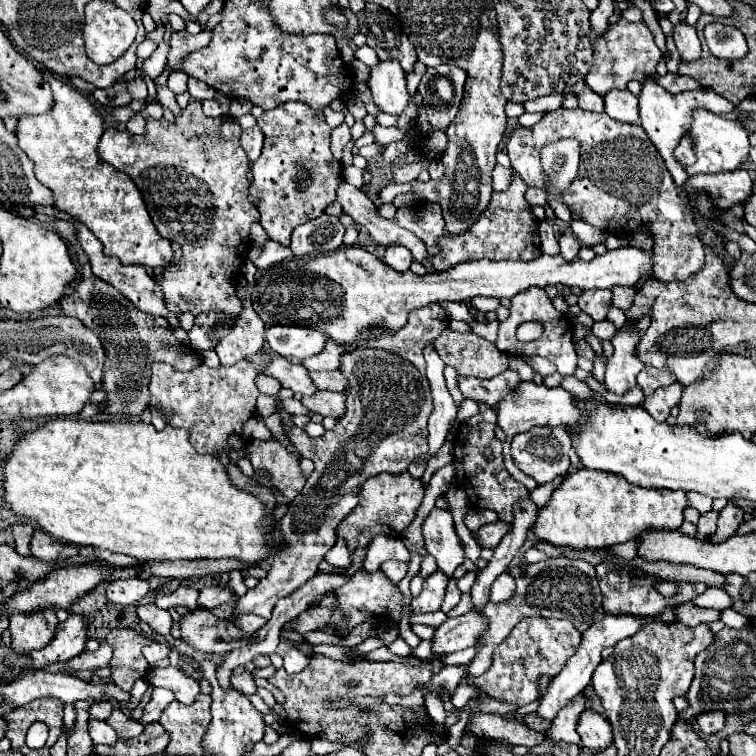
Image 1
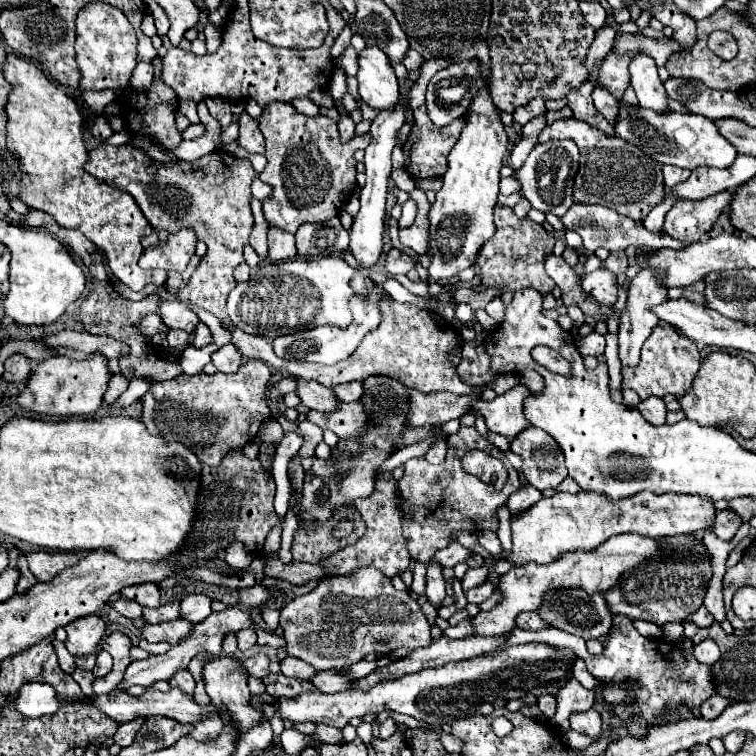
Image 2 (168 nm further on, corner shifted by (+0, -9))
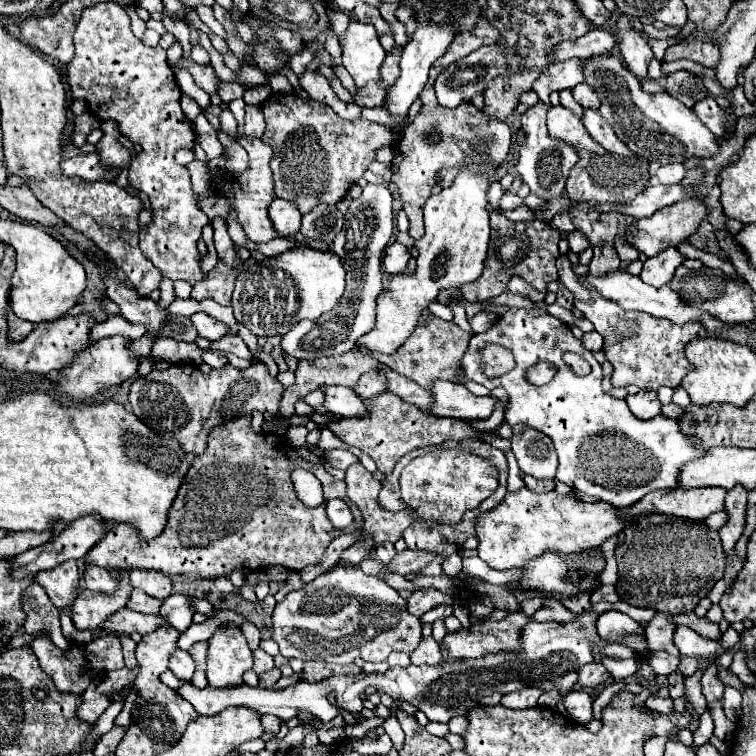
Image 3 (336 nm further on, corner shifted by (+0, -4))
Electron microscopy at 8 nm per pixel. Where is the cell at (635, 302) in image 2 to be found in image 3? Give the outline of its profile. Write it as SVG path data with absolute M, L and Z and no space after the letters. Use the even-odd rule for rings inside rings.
M667 248L667 250L659 252L657 256L647 258L639 276L643 282L649 282L651 286L661 288L667 282L671 282L677 266L681 266L683 260L685 258L677 252L677 248Z

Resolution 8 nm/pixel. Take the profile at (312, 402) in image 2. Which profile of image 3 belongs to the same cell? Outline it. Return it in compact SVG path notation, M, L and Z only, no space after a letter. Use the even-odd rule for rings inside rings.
M321 386L325 400L323 406L327 408L327 412L337 414L337 416L363 416L365 414L365 406L361 402L361 398L351 392L351 388L345 386Z

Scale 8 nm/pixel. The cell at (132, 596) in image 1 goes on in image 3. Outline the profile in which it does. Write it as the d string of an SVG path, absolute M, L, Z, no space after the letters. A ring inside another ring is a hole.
M129 572L131 586L141 588L149 596L157 600L165 600L171 594L171 580L167 576L161 576L161 572Z

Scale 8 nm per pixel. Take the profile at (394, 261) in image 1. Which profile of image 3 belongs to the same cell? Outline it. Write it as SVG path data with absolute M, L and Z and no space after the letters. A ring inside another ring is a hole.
M393 242L385 248L385 258L383 258L383 266L387 270L387 274L391 276L397 276L397 274L405 274L405 268L407 268L407 262L409 262L409 250L399 244L399 242Z

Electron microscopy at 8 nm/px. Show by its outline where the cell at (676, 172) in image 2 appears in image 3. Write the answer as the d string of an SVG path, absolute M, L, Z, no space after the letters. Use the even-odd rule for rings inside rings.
M673 162L673 164L661 166L655 176L657 176L657 180L661 184L677 184L677 182L681 182L685 178L685 172L687 172L687 168L683 164Z

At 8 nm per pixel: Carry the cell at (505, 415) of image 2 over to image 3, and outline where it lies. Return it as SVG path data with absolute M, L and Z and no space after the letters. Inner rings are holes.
M447 380L441 384L433 384L431 390L435 394L433 414L437 416L449 416L449 418L461 418L461 420L477 420L477 418L485 420L501 404L493 396L479 398L471 394L465 386L453 384Z

